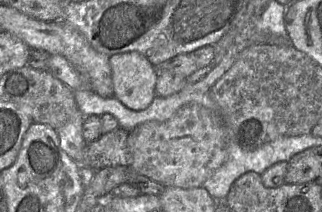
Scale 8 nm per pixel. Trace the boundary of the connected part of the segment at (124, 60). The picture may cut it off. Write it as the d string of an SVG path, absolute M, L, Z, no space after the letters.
M135 51L113 55L110 67L114 97L131 110L146 109L156 96L156 67Z

